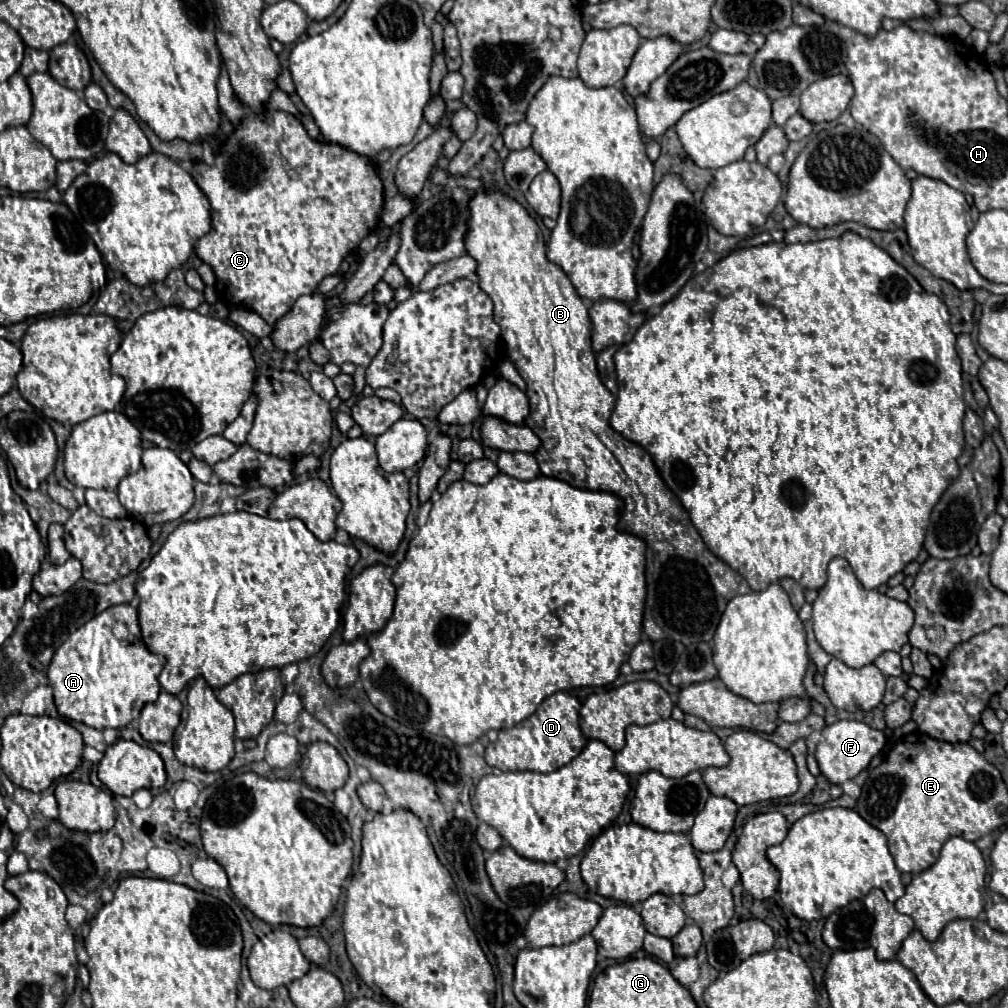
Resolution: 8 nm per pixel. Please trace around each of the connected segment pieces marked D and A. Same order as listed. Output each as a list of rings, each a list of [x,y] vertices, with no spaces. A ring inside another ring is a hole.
[[[555,692],[547,696],[535,714],[525,718],[523,722],[515,724],[513,728],[499,730],[499,746],[497,742],[491,742],[485,748],[485,762],[499,770],[533,770],[533,772],[553,772],[561,766],[565,766],[569,760],[573,760],[583,746],[587,744],[587,738],[581,734],[579,728],[579,700],[567,692]]]
[[[117,604],[93,616],[57,648],[47,668],[47,678],[53,688],[55,706],[63,718],[83,722],[97,730],[125,728],[131,720],[139,718],[145,704],[157,700],[161,692],[157,678],[163,666],[165,658],[151,652],[143,642],[137,608],[133,608],[131,604]]]

